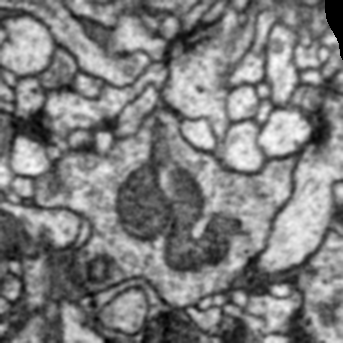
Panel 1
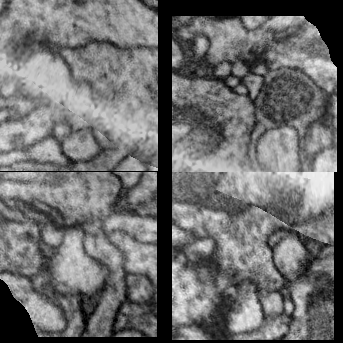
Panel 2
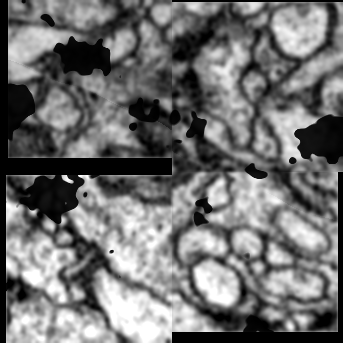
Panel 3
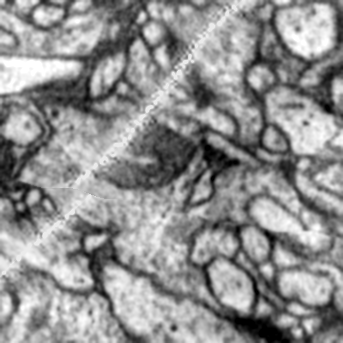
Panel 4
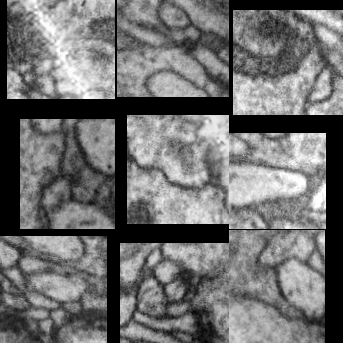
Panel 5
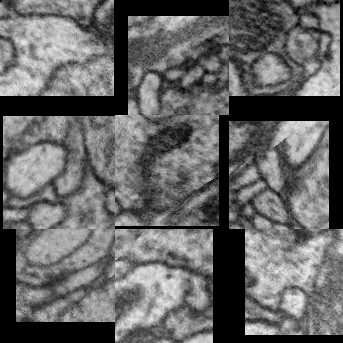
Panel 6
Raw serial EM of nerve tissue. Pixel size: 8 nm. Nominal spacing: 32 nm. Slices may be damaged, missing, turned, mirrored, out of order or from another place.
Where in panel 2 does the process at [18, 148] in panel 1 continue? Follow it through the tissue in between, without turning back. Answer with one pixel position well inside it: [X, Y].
[245, 314]

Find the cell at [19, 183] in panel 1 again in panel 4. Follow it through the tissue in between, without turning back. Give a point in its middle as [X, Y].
[153, 32]

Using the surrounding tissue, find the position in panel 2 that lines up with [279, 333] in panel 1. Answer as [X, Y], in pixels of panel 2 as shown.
[239, 20]

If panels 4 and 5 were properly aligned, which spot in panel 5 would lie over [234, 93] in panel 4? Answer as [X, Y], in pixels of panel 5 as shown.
[27, 218]

